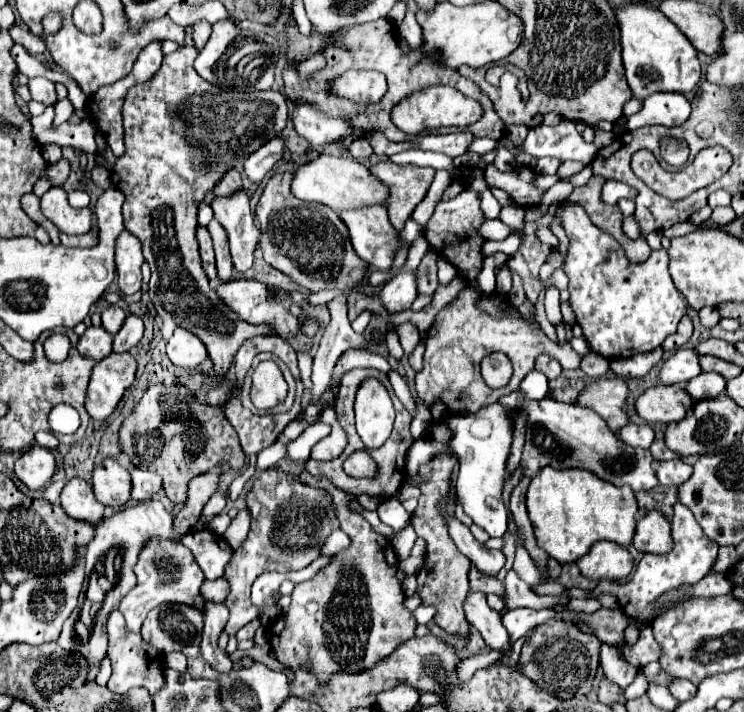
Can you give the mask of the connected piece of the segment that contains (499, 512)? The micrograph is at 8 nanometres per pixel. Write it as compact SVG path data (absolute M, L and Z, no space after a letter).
M488 404L482 406L478 412L468 416L454 416L446 420L446 424L452 428L454 438L450 444L430 442L426 438L418 438L412 444L412 450L406 454L406 472L408 476L416 478L418 466L426 462L426 458L440 452L456 452L460 460L460 474L456 478L456 498L462 510L472 518L476 526L486 530L492 538L486 542L488 548L502 548L502 534L508 530L508 510L502 500L502 486L506 480L504 462L508 458L508 446L512 444L512 426L508 426L508 414L512 410L502 404Z

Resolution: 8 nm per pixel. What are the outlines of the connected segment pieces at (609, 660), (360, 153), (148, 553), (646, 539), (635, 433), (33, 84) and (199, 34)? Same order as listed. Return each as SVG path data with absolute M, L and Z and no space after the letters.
M602 644L600 648L600 666L606 674L606 678L610 678L612 682L616 682L618 686L626 688L628 684L632 684L638 668L628 664L622 654L620 654L620 648L618 646L612 646L612 644Z
M364 138L364 140L356 140L356 142L352 142L350 148L348 148L348 152L350 152L352 158L360 160L360 158L368 158L374 150L372 150L372 146L368 144L368 140Z
M150 538L138 554L134 574L138 576L138 584L120 602L120 612L126 618L128 630L140 632L140 626L142 626L146 614L152 608L166 604L166 602L186 604L200 612L204 610L204 598L200 596L200 584L204 582L204 574L198 566L196 558L192 556L192 552L182 542L176 542L170 538Z
M658 510L646 512L636 524L636 534L632 544L636 550L642 552L652 552L652 554L670 552L674 544L672 544L668 518Z
M626 424L620 428L618 432L620 440L626 442L628 446L640 446L640 448L648 448L654 440L654 430L648 424Z
M32 78L30 84L28 84L28 88L32 92L32 98L36 102L42 102L44 106L54 106L58 102L56 86L48 78Z
M206 21L197 22L192 26L192 40L198 50L204 46L204 42L207 42L210 34L211 25Z

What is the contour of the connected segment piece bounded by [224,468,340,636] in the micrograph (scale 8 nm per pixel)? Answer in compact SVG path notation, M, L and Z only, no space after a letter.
M268 468L254 480L252 490L246 494L246 506L252 516L250 532L244 544L234 550L224 572L230 580L230 594L224 602L230 610L230 620L226 624L226 632L230 636L234 636L250 620L258 618L260 612L250 602L250 586L262 572L288 572L290 566L306 568L320 556L320 546L328 540L328 536L340 528L332 496L324 488L302 484L296 474L282 472L278 468Z

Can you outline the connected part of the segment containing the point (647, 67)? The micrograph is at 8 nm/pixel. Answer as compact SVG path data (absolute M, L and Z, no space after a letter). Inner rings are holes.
M644 4L616 6L620 26L622 62L626 68L628 86L636 98L648 98L652 92L692 92L700 84L700 60L690 40L656 8Z

